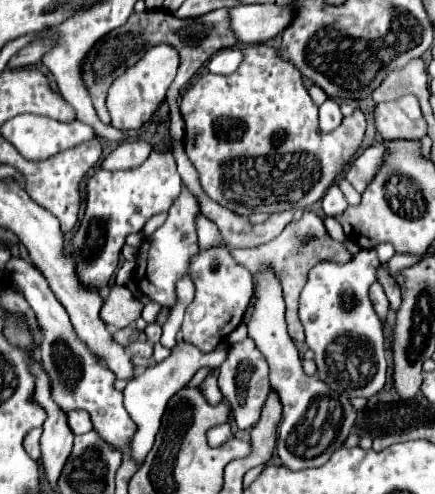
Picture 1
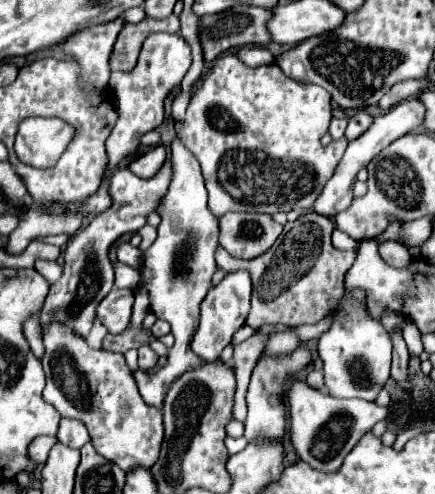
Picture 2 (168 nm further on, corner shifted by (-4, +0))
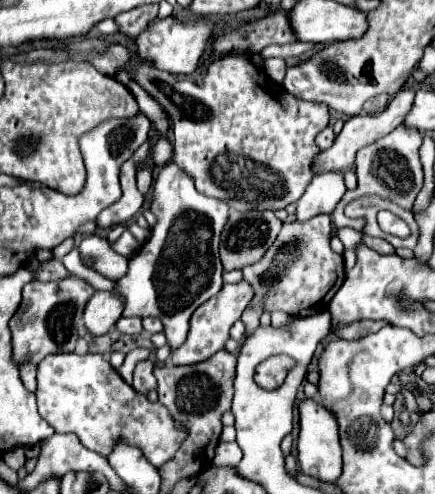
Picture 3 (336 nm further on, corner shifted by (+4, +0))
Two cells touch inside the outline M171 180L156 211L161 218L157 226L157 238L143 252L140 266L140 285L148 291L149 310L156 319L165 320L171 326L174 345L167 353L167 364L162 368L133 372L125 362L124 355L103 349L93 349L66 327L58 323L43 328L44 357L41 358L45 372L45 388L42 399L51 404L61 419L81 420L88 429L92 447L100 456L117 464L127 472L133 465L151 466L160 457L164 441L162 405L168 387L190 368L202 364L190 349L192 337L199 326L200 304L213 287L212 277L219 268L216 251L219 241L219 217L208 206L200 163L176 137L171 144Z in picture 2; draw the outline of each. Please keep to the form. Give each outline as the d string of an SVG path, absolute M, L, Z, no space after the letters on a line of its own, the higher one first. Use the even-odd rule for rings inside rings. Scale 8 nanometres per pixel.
M174 138L171 145L172 154L168 159L171 165L171 180L168 191L155 211L161 218L160 225L157 226L158 237L152 246L143 252L143 262L139 270L140 285L144 286L150 295L149 310L156 319L170 324L175 341L167 353L168 362L162 368L156 367L148 372L138 369L133 372L133 379L146 404L161 409L172 381L203 362L192 352L190 345L199 326L200 304L213 287L212 277L219 268L215 254L218 247L221 247L219 217L212 214L208 206L208 192L200 163L180 138Z
M58 323L43 328L45 388L42 399L51 404L61 419L81 420L88 429L92 447L100 456L127 472L133 465L151 466L160 457L165 426L163 410L146 404L126 365L124 355L93 349L66 327Z

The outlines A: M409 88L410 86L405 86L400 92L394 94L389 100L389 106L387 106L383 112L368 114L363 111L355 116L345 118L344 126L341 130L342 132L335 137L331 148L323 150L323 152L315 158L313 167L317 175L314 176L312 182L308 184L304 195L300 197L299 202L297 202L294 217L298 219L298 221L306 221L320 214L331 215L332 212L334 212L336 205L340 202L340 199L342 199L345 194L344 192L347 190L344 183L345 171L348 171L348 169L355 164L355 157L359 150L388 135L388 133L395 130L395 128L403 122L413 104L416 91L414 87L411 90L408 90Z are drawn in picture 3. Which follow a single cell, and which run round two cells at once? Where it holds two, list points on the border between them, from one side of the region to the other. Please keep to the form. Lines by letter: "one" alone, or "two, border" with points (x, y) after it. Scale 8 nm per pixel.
A: two, border (344, 171), (330, 170), (317, 174)

